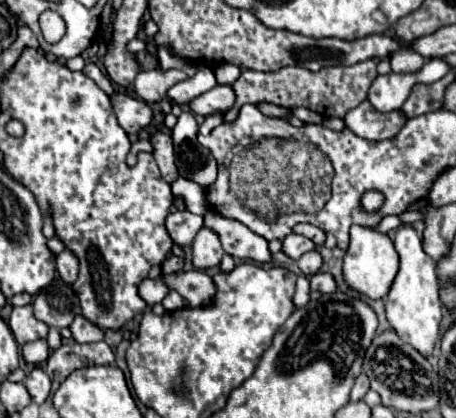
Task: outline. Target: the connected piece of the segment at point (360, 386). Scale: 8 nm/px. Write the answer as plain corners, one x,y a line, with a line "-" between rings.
360,373
360,375
356,377
354,387
352,387
350,401
360,401
360,399
366,395
366,391
368,391
368,389
370,389
370,381
368,381
368,377
366,377
364,373

